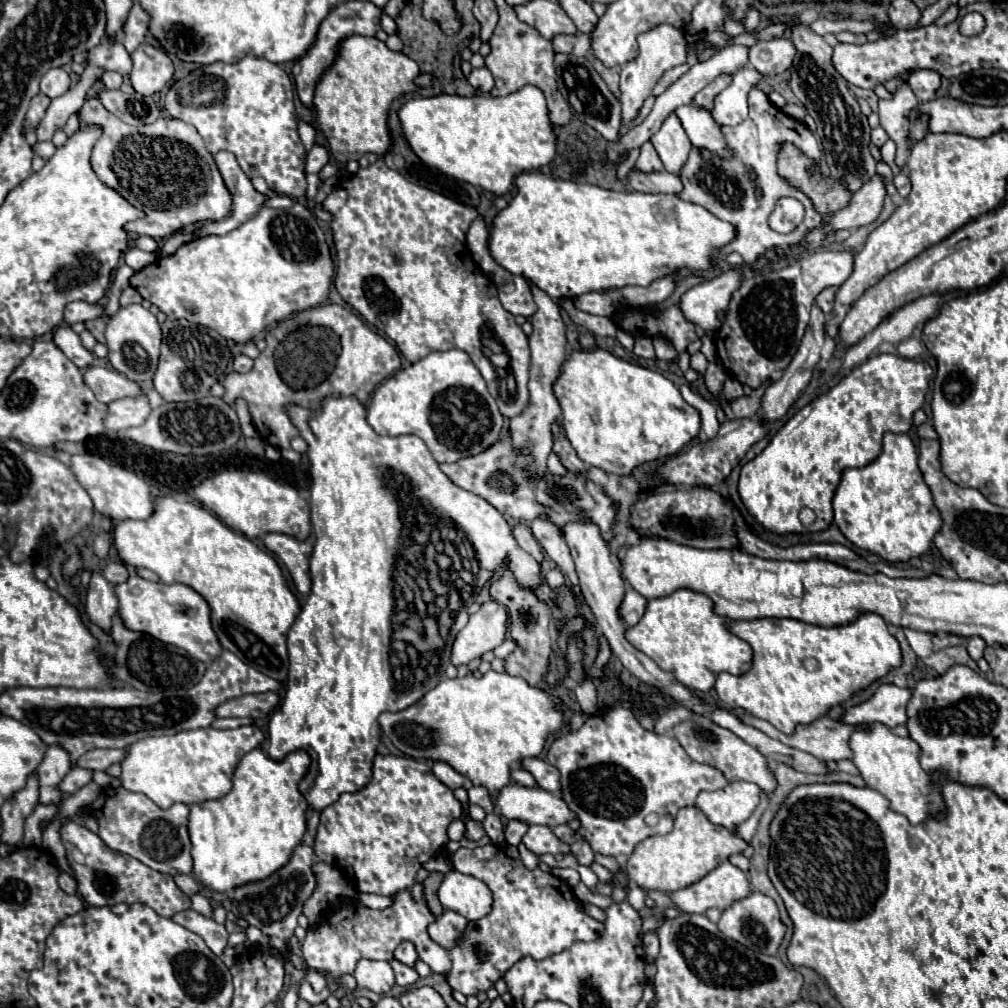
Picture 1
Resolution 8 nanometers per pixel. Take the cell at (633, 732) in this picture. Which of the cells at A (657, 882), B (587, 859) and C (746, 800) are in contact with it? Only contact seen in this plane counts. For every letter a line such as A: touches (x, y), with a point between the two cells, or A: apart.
A: touches (660, 834)
B: touches (589, 845)
C: touches (709, 790)

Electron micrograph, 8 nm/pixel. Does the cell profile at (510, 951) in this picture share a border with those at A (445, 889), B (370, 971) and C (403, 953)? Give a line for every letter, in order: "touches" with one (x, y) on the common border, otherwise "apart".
A: touches (485, 884)
B: apart
C: apart

